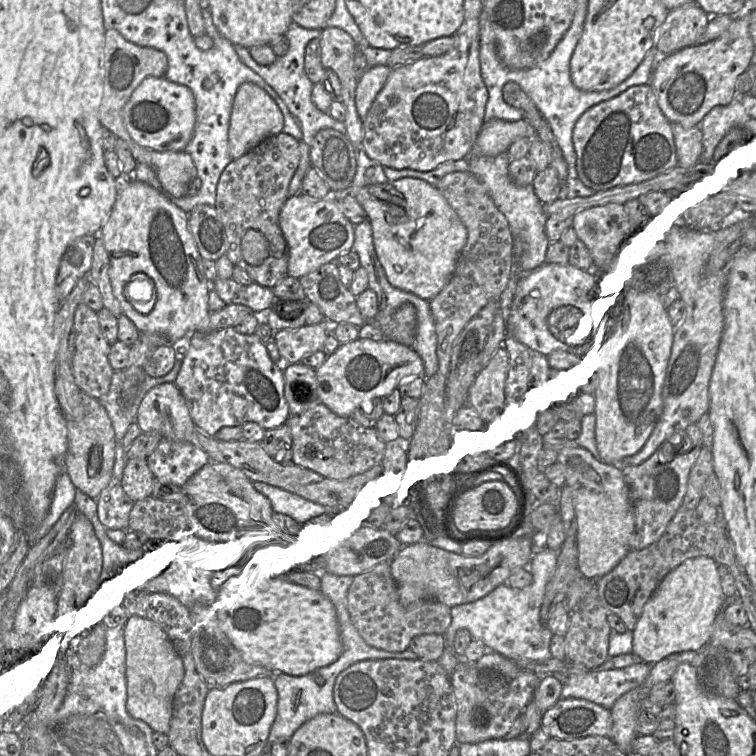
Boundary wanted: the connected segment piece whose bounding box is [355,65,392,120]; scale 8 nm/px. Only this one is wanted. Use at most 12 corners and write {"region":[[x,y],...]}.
{"region":[[367,68],[355,90],[357,113],[363,120],[392,68]]}

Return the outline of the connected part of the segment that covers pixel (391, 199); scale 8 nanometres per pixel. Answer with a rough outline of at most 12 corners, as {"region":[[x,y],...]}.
{"region":[[417,178],[346,192],[389,283],[431,301],[467,230]]}

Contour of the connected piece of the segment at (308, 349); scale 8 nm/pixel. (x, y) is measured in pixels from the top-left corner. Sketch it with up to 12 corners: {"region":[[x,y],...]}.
{"region":[[333,324],[280,330],[275,342],[285,365],[322,351]]}

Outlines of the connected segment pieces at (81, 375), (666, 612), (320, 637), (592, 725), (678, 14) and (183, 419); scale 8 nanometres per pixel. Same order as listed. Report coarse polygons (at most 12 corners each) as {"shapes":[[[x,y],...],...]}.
{"shapes":[[[99,314],[74,315],[72,373],[81,391],[108,395],[112,345]],[[685,560],[646,602],[632,652],[699,651],[725,606],[718,564]],[[247,568],[216,589],[248,664],[292,676],[343,651],[319,584]],[[559,699],[543,713],[551,738],[611,739],[610,711]],[[696,4],[669,11],[655,49],[668,56],[694,47],[710,16]],[[177,384],[139,406],[143,433],[192,442],[196,426]]]}

